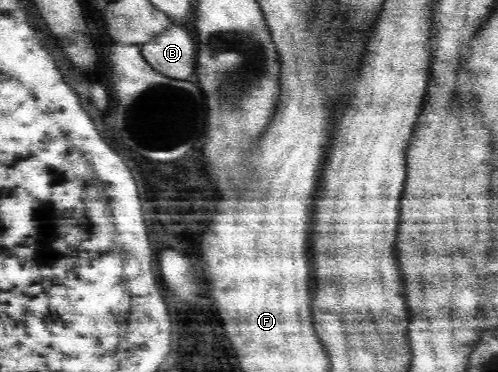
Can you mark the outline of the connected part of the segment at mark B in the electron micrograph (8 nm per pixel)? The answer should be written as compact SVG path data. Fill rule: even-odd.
M170 26L142 46L142 56L160 74L194 82L194 40L186 28Z

